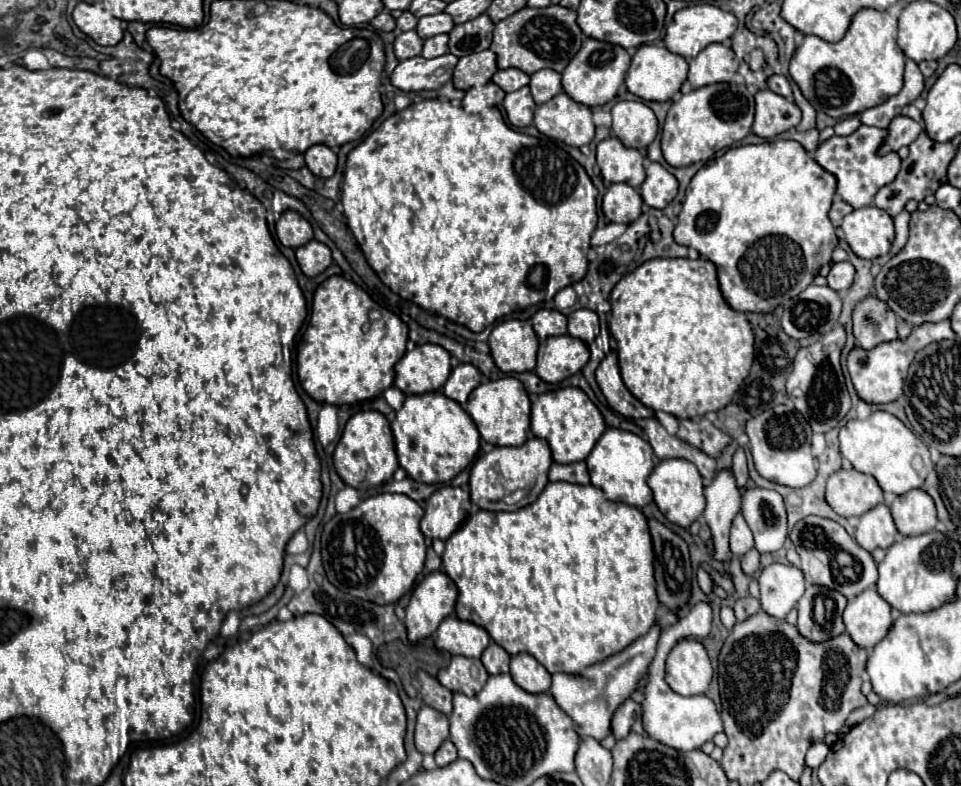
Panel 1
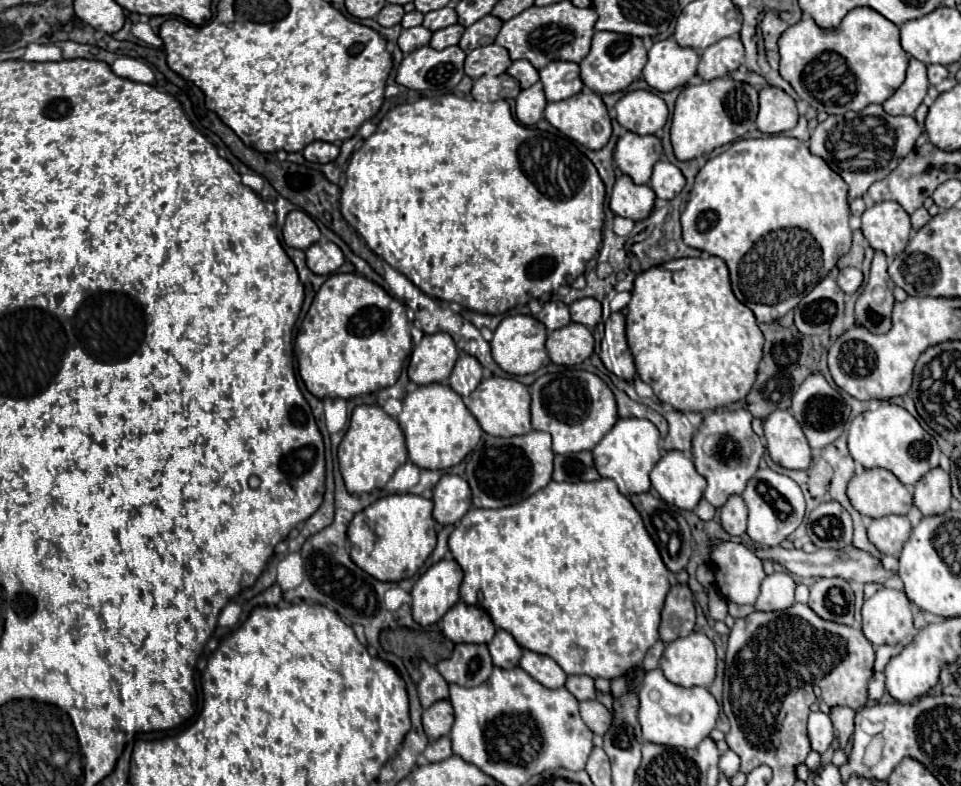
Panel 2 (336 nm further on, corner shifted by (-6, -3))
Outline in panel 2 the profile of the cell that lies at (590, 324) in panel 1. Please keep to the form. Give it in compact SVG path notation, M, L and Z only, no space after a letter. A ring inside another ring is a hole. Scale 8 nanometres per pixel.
M595 298L575 300L571 306L571 320L593 330L601 320L601 304Z

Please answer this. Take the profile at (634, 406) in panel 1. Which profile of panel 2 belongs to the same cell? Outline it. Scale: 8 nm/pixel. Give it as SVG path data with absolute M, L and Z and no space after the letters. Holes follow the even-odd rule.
M613 312L611 318L604 323L604 328L603 342L601 342L601 362L617 378L633 382L637 376L637 370L635 370L633 354L627 346L627 338L625 338L623 312Z

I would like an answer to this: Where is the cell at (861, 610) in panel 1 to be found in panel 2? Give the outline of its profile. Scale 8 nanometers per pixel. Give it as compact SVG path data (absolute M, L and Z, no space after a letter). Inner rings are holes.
M881 588L863 604L863 634L875 644L899 644L913 628L913 616L905 592Z

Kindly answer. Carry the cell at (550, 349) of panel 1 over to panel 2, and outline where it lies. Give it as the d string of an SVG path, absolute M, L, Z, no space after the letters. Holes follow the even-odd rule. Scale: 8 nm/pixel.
M573 322L547 336L547 352L555 364L581 364L593 354L593 336L583 324Z

